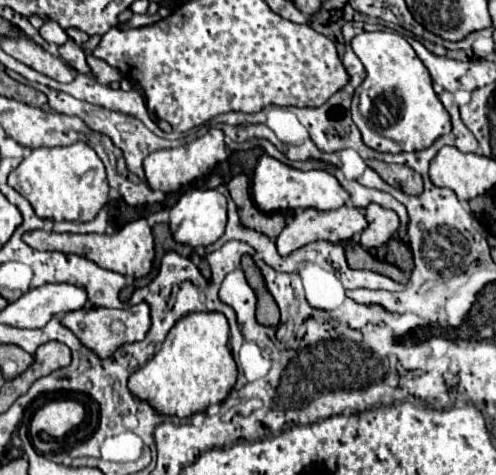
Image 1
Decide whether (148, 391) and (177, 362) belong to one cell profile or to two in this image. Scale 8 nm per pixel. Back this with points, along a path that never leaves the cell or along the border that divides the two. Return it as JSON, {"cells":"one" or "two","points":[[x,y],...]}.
{"cells":"one","points":[[157,374]]}

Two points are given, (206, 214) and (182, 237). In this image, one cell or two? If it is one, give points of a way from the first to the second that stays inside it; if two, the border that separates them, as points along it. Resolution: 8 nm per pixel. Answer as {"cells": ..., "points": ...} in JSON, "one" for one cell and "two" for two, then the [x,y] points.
{"cells":"one","points":[[199,224]]}

